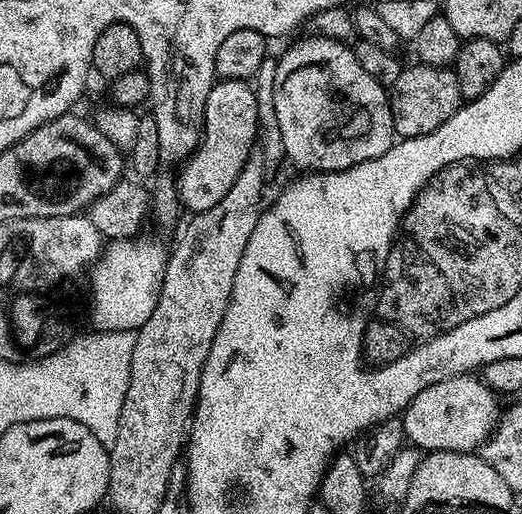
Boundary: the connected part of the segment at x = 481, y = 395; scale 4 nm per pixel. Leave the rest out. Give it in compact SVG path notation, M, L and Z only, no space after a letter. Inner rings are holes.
M474 374L458 375L426 387L402 412L403 434L408 444L416 443L420 452L466 451L482 448L499 422L501 406L496 394Z

